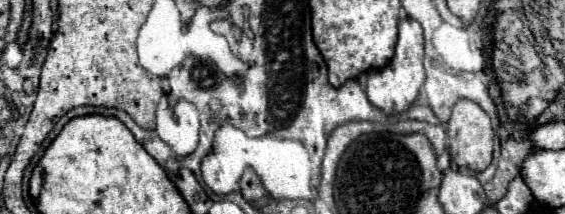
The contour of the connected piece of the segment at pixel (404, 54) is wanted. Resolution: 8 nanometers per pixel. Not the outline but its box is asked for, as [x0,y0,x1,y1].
[367,17,425,115]

